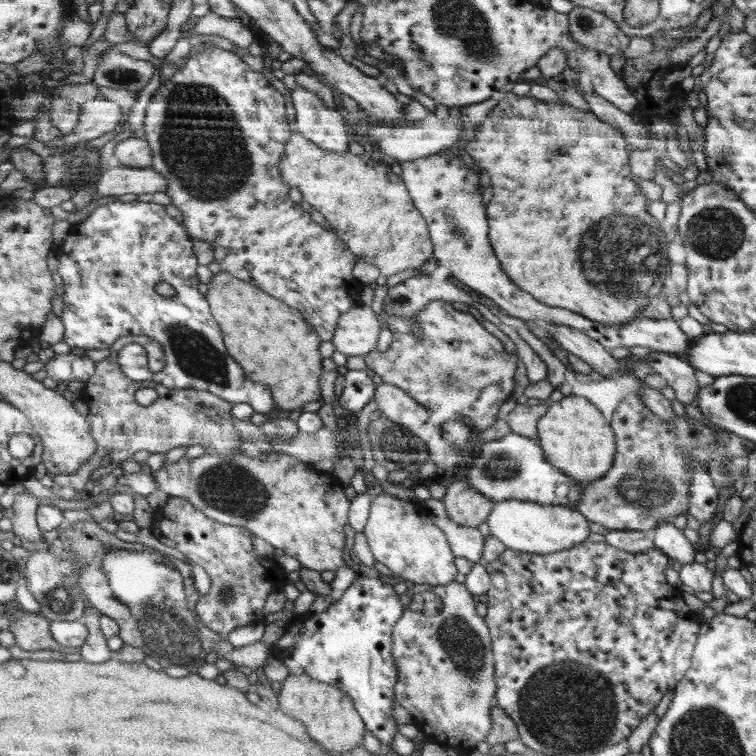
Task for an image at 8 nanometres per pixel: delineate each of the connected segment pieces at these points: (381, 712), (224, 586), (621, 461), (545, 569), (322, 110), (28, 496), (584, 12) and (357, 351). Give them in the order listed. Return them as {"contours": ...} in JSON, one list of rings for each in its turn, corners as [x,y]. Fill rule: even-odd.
{"contours":[[[[358,576],[346,591],[336,594],[326,612],[308,612],[288,621],[286,632],[269,649],[268,657],[268,660],[282,660],[290,675],[308,675],[343,689],[352,697],[368,731],[388,746],[399,734],[392,716],[399,666],[391,656],[391,648],[395,624],[404,612],[392,588],[380,578]]],[[[168,496],[164,507],[155,513],[157,513],[155,532],[160,542],[180,551],[188,559],[200,565],[211,579],[210,591],[201,595],[195,606],[196,612],[204,625],[220,635],[226,636],[235,628],[252,625],[252,622],[264,619],[265,614],[262,614],[262,608],[266,606],[267,599],[270,598],[274,590],[278,590],[278,588],[282,590],[282,586],[286,586],[288,578],[286,578],[286,572],[280,572],[280,578],[278,578],[276,570],[270,572],[272,568],[266,568],[266,558],[260,556],[252,546],[251,530],[235,525],[221,524],[219,521],[207,517],[194,505],[188,503],[188,500],[178,497]]],[[[630,392],[622,402],[618,403],[612,415],[612,428],[616,431],[616,440],[620,440],[620,456],[616,456],[615,464],[602,479],[586,483],[583,498],[578,511],[593,523],[611,530],[640,530],[651,533],[660,524],[670,523],[675,517],[689,513],[691,501],[690,458],[696,458],[702,466],[708,467],[710,460],[730,462],[733,457],[748,456],[754,448],[754,441],[736,433],[712,430],[708,425],[690,419],[690,417],[674,415],[670,420],[653,413],[636,395]]],[[[592,542],[576,544],[568,550],[552,552],[550,555],[521,552],[507,549],[498,559],[486,564],[485,570],[489,575],[489,590],[487,614],[484,618],[491,627],[491,637],[494,641],[495,679],[498,681],[497,704],[518,725],[518,738],[531,752],[536,750],[545,754],[574,754],[577,752],[598,752],[606,746],[614,746],[626,740],[632,731],[648,716],[664,694],[672,691],[687,671],[690,670],[690,658],[694,649],[694,642],[698,635],[696,612],[692,612],[680,592],[666,582],[664,570],[670,566],[666,553],[650,548],[640,554],[630,554],[623,549],[615,548],[606,542]]],[[[294,85],[291,92],[296,109],[296,132],[330,152],[349,152],[352,138],[336,108],[326,107],[311,90]]],[[[27,490],[16,498],[13,506],[16,517],[14,523],[14,534],[18,535],[22,541],[44,542],[43,531],[40,529],[37,518],[40,509],[40,499],[36,494]]],[[[575,6],[568,14],[570,36],[583,48],[594,50],[608,57],[622,54],[631,40],[614,20],[592,9]]],[[[362,305],[361,308],[352,308],[339,319],[339,326],[331,340],[335,350],[346,356],[362,356],[374,350],[380,324],[376,322],[376,314],[370,310],[371,307]]]]}

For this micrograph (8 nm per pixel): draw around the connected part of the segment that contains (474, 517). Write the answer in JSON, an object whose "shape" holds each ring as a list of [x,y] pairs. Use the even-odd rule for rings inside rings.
{"shape":[[[466,477],[447,486],[442,502],[451,520],[469,528],[485,523],[494,508],[494,502],[472,487]]]}

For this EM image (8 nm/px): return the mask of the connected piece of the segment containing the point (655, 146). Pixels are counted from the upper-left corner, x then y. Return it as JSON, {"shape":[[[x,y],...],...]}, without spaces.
{"shape":[[[652,136],[651,148],[632,150],[630,158],[631,172],[638,180],[657,179],[656,163],[666,154],[666,138]]]}

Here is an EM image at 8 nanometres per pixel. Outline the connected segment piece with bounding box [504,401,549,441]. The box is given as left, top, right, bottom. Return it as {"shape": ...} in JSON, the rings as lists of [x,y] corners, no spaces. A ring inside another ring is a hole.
{"shape":[[[543,401],[518,403],[504,418],[512,433],[518,433],[538,441],[537,424],[539,418],[549,409]]]}

